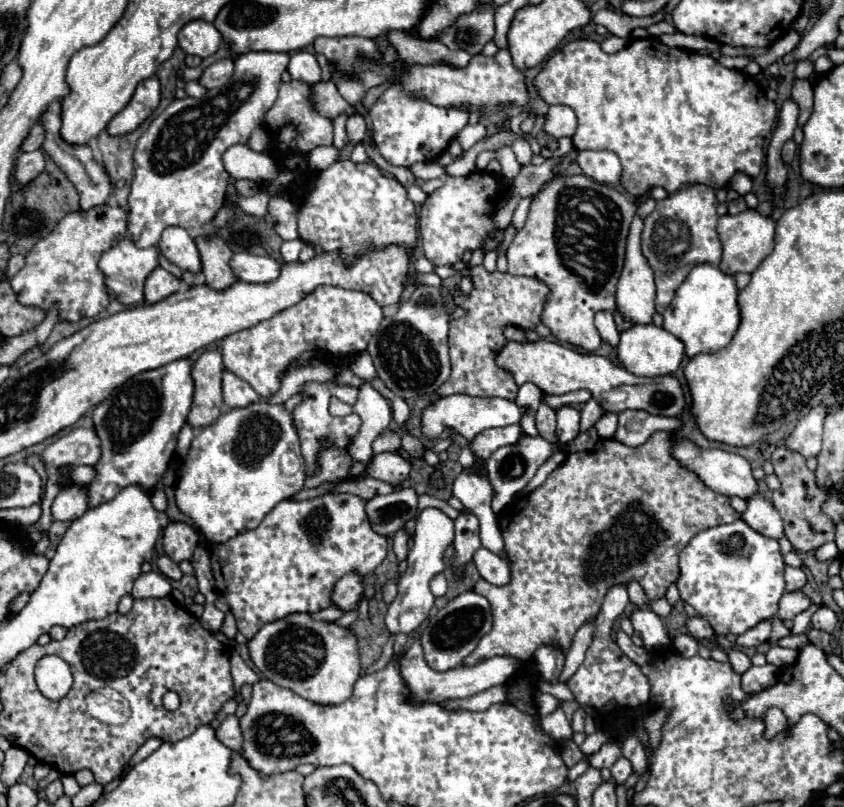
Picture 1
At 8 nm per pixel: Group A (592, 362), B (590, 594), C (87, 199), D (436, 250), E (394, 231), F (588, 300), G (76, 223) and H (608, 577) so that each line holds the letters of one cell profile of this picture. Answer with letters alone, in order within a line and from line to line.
A
B H
C
D
E
F
G

